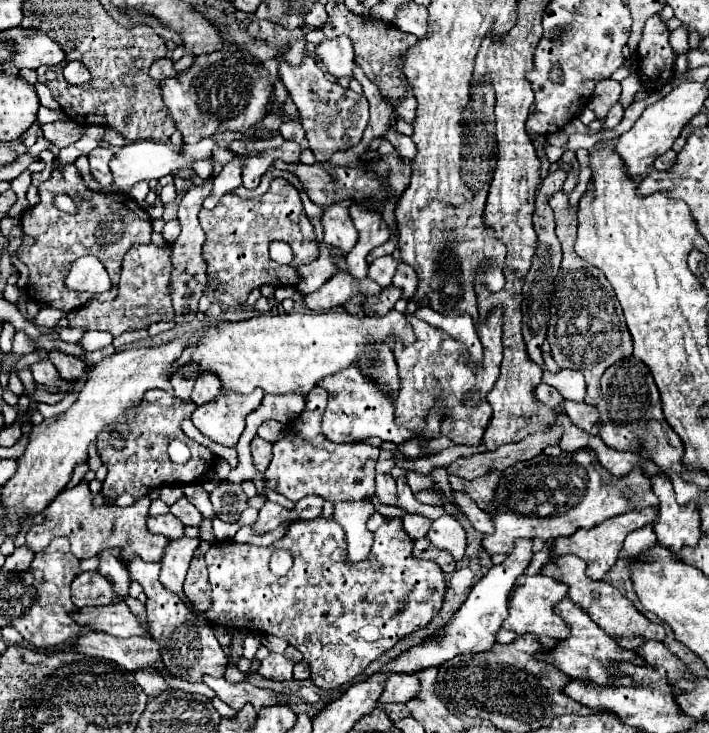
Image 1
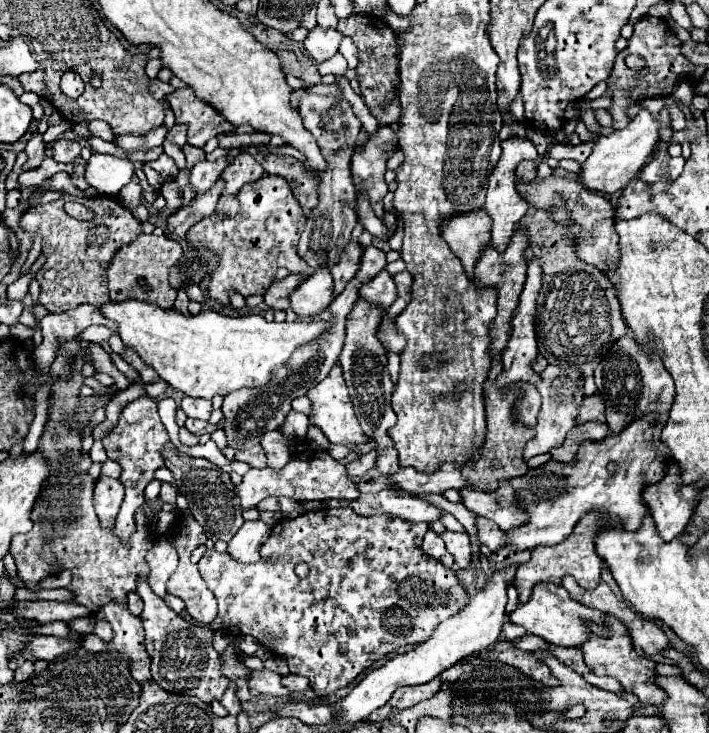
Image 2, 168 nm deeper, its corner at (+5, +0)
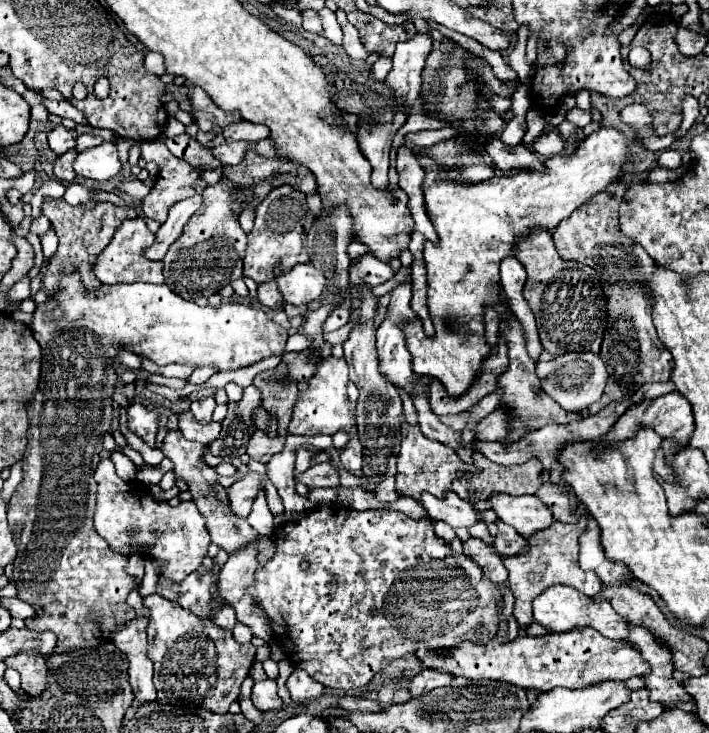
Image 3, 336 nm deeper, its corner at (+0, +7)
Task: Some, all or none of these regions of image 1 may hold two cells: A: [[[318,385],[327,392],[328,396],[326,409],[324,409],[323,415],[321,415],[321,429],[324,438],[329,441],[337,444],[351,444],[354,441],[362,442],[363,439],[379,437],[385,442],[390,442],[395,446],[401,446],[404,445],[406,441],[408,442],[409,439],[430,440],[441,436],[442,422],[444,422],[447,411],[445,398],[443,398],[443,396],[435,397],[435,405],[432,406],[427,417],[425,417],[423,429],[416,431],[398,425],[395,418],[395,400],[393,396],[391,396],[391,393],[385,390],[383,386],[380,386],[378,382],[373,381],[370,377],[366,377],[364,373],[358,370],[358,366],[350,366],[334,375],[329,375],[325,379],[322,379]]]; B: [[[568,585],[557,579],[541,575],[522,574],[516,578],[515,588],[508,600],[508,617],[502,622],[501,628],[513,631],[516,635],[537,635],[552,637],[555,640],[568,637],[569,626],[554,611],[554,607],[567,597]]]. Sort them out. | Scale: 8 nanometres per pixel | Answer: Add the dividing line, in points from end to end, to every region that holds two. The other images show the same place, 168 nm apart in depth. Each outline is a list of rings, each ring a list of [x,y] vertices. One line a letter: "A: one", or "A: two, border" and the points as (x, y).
A: one
B: one

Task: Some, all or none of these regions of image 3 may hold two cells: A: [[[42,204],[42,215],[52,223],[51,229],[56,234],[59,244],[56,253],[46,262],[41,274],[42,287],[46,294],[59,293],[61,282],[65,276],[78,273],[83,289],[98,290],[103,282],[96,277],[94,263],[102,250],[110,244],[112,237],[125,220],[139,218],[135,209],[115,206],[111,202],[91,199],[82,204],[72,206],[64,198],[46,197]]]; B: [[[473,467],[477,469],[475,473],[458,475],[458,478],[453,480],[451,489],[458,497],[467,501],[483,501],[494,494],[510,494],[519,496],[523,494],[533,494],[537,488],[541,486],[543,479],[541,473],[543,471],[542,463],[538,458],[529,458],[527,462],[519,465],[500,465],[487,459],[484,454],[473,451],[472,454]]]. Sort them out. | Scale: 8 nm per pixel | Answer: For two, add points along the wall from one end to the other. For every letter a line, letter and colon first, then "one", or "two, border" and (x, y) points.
A: one
B: one

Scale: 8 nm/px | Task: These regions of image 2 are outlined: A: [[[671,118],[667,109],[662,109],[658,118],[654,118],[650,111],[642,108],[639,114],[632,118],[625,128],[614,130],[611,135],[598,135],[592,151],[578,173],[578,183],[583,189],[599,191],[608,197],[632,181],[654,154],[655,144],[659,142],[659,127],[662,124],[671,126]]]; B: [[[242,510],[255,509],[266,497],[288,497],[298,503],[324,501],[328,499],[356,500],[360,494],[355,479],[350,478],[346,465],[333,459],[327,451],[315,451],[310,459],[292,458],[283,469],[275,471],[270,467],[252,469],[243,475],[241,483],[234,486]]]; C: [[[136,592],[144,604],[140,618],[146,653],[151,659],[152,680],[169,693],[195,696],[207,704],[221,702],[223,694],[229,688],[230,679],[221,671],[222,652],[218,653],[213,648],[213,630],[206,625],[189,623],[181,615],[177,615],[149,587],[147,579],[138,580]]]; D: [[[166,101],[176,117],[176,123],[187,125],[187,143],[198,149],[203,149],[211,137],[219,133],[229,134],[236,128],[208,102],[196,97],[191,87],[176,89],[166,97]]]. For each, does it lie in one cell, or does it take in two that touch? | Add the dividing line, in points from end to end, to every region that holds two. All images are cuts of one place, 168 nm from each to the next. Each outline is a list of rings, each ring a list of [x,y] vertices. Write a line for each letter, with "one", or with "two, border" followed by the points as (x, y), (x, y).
A: one
B: one
C: one
D: one

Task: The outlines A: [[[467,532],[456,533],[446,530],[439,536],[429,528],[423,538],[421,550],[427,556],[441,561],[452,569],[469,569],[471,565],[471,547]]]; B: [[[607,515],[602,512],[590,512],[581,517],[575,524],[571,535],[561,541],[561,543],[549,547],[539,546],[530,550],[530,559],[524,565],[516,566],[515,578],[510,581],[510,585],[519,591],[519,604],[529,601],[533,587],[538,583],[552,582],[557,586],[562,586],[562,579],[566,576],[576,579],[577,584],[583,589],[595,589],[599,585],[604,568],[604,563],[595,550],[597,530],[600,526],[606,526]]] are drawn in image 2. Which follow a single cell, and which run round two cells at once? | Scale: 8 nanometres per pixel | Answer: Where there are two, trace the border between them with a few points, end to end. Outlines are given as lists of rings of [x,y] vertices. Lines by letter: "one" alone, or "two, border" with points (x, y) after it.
A: two, border (440, 536), (446, 550), (453, 558), (455, 568)
B: one

